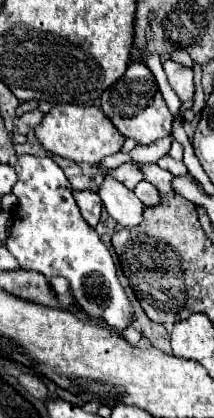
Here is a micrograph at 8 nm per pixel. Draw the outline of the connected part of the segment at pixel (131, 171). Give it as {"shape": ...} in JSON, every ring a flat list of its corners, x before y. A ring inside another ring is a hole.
{"shape":[[124,163,124,165,120,165,118,169,110,169,108,173,106,173,106,177,116,177,122,185,126,185,128,189,134,189,144,177,142,177,142,173,140,173,140,169,136,167,136,165,130,165,130,163]]}

